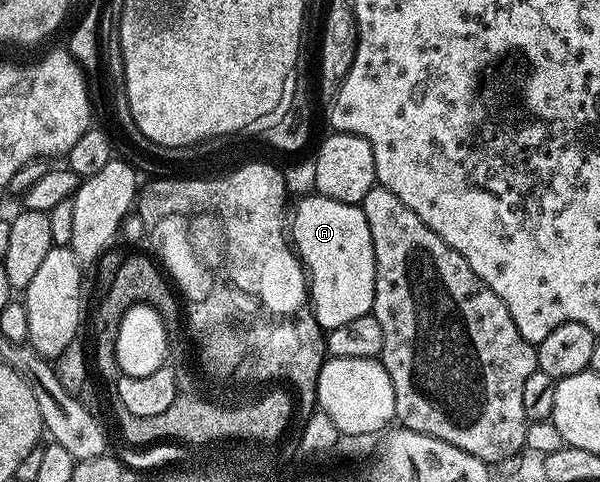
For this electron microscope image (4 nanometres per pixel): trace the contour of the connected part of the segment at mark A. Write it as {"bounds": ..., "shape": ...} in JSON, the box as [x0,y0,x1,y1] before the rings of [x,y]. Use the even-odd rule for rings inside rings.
{"bounds":[289,192,375,331],"shape":[[[311,192],[295,206],[295,215],[289,218],[289,238],[301,259],[309,279],[309,301],[315,312],[317,324],[324,331],[338,328],[357,316],[372,313],[375,308],[375,253],[369,224],[365,220],[362,205],[345,204],[341,200],[326,198],[318,192]]]}

